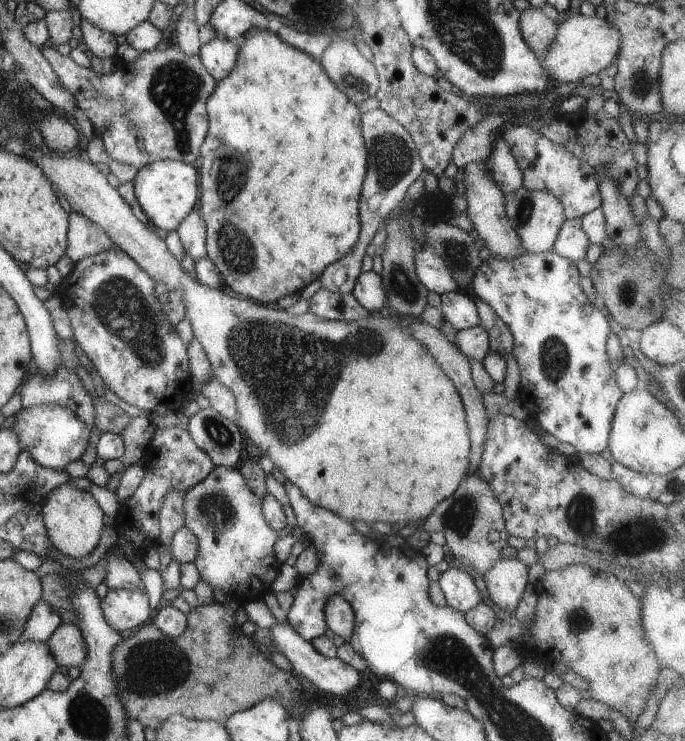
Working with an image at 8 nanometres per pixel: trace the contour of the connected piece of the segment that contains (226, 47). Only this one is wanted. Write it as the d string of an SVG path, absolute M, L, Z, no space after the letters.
M217 37L210 43L204 43L197 56L206 71L218 82L234 71L238 50L232 41Z

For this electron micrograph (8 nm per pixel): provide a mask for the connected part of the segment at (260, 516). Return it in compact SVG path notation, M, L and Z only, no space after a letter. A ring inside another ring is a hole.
M216 467L199 484L185 492L185 527L199 544L194 565L200 578L216 592L224 592L241 606L262 600L271 591L281 565L276 559L278 532L266 522L262 499L256 497L236 468Z

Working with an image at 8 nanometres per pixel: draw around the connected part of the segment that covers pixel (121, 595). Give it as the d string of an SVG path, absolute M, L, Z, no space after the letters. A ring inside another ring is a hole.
M110 589L101 600L100 604L102 604L104 618L118 633L145 625L146 620L155 613L150 609L149 596L146 590Z

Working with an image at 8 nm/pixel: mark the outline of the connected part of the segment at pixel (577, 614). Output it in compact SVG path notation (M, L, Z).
M574 564L556 571L548 571L539 584L542 594L538 596L532 625L523 629L513 612L494 608L496 624L485 638L493 649L512 647L519 651L523 663L534 659L541 662L545 672L554 672L554 664L562 662L566 667L588 682L592 699L616 710L634 724L644 712L650 695L658 690L658 677L663 669L655 658L650 644L645 640L642 625L641 600L629 590L624 577L616 577L609 571L597 571L587 565Z

